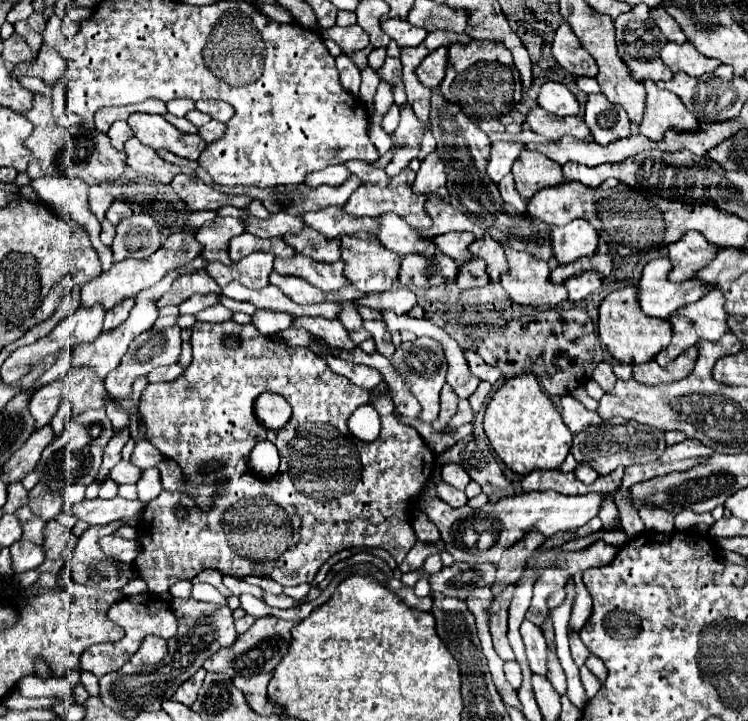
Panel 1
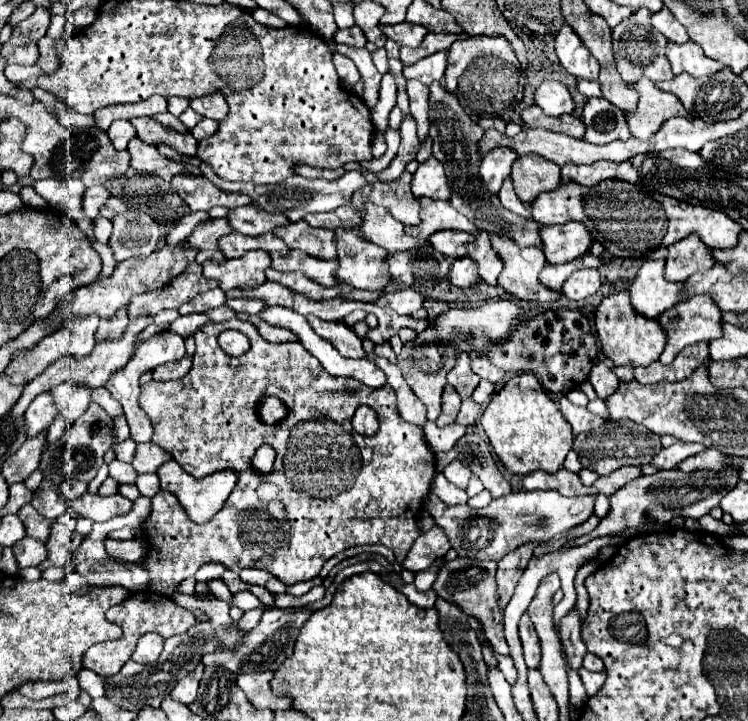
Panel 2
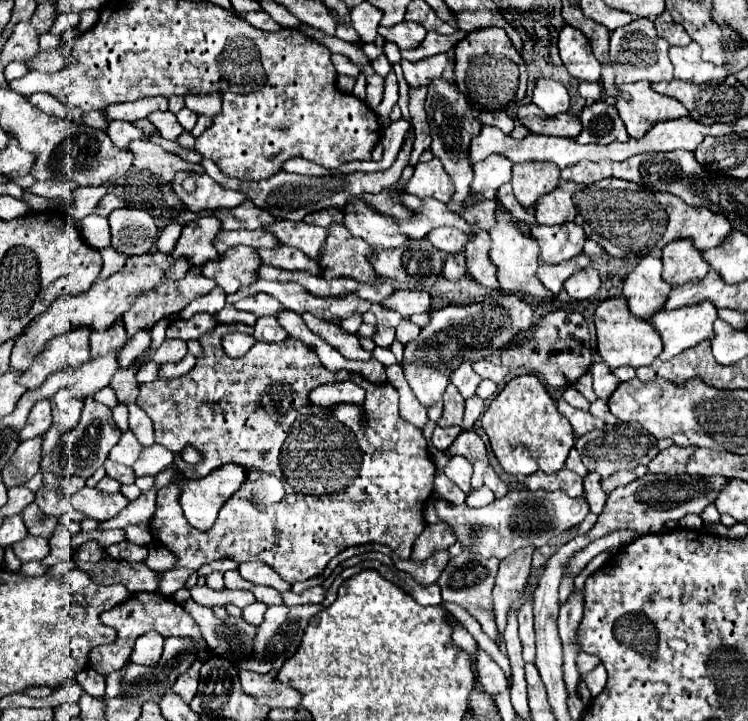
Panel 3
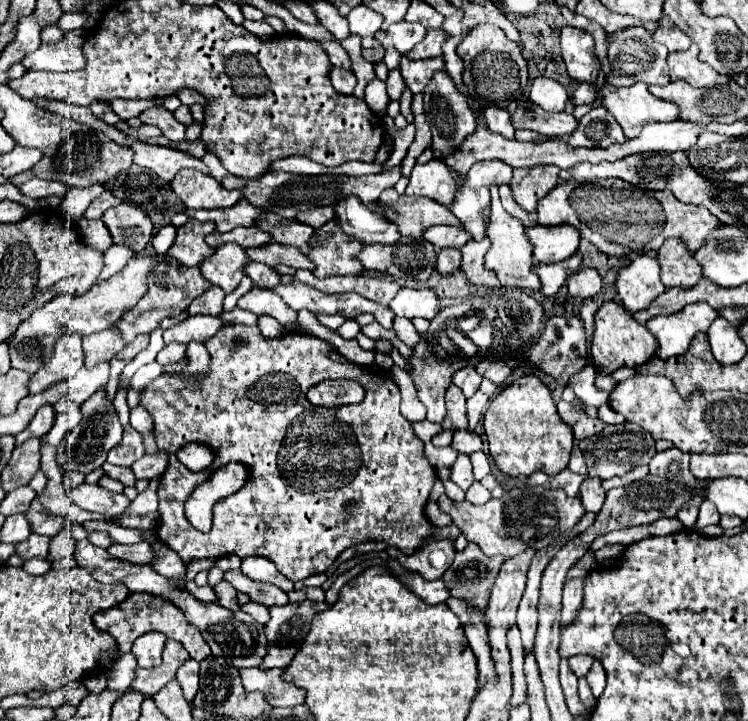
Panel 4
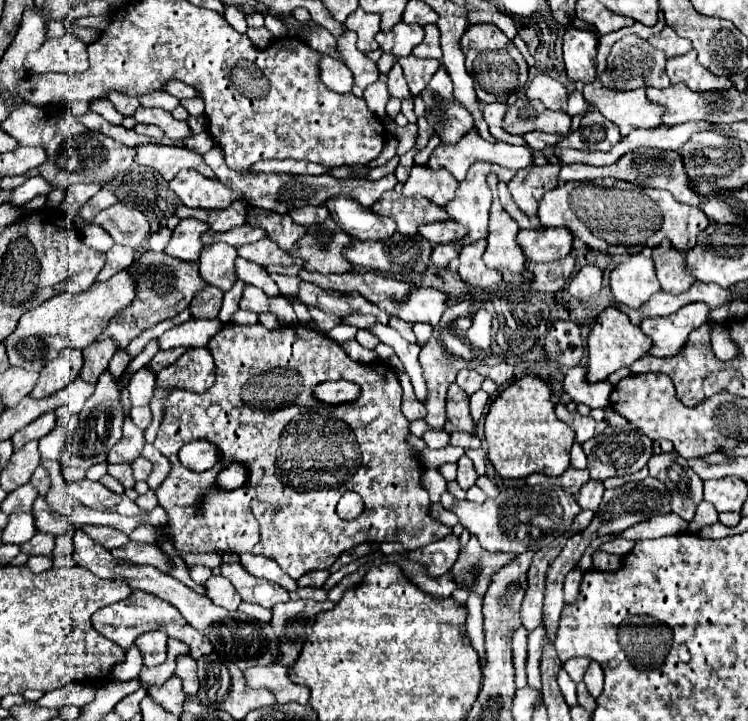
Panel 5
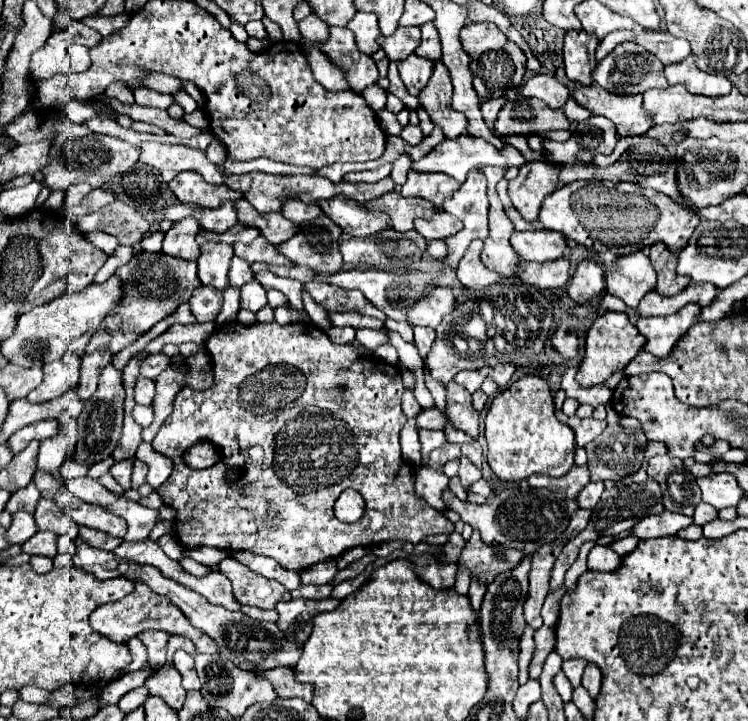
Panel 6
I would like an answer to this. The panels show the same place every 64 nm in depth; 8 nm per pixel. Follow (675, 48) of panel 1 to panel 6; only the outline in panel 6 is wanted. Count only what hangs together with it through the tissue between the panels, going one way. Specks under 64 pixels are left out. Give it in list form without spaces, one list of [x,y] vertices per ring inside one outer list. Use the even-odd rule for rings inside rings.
[[[688,56],[686,60],[682,60],[678,64],[666,66],[664,76],[670,86],[682,84],[690,94],[700,94],[700,96],[708,96],[708,98],[726,96],[732,90],[732,82],[726,76],[702,72],[694,64],[694,56]]]

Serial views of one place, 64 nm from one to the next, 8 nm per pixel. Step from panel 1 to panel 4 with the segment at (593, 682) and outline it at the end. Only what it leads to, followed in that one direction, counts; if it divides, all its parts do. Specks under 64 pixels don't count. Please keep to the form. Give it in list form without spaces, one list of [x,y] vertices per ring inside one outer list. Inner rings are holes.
[[[594,660],[594,664],[592,664],[590,672],[586,674],[586,680],[588,680],[590,688],[592,688],[594,698],[598,698],[598,696],[602,694],[604,686],[606,686],[606,674],[604,674],[604,668],[602,668],[602,664],[600,664],[598,660]]]

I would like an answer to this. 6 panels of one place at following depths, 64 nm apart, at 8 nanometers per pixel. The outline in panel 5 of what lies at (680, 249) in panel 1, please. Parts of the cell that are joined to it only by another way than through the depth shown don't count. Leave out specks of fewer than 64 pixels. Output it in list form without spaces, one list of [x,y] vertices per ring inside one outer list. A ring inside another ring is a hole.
[[[662,240],[654,250],[652,250],[652,260],[658,272],[658,280],[664,292],[668,294],[682,294],[690,284],[696,280],[692,276],[686,276],[682,268],[682,252],[670,248],[668,240]]]

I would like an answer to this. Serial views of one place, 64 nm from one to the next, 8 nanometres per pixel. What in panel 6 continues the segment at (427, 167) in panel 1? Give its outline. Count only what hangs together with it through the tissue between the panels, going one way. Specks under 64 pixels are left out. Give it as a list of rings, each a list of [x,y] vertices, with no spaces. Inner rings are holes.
[[[408,172],[408,180],[402,186],[402,196],[418,196],[432,202],[436,208],[442,206],[446,198],[450,198],[460,184],[450,180],[450,176],[442,174],[422,174],[422,172]]]

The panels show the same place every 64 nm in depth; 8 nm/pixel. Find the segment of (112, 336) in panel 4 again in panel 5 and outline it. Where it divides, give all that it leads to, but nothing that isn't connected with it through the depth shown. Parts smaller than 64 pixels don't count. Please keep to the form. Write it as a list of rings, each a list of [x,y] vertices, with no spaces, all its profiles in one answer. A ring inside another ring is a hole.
[[[102,340],[102,342],[94,342],[90,348],[84,350],[84,366],[80,372],[80,378],[96,384],[96,378],[108,368],[110,358],[114,356],[118,348],[114,348],[114,340]]]

